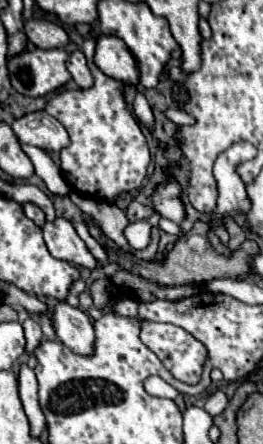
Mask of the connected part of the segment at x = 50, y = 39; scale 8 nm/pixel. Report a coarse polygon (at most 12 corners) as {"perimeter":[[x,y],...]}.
{"perimeter":[[28,20],[24,34],[40,50],[62,48],[68,36],[52,20]]}

